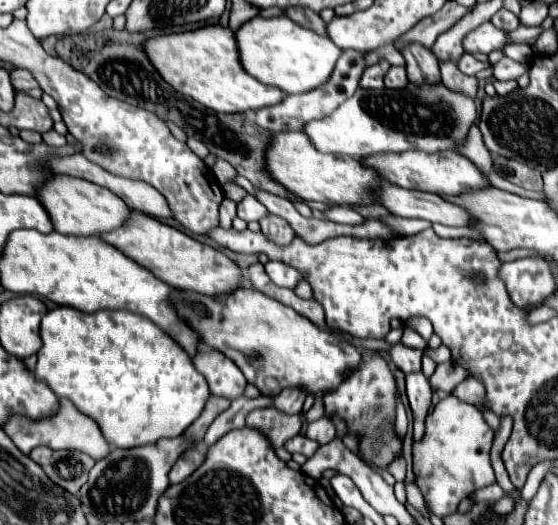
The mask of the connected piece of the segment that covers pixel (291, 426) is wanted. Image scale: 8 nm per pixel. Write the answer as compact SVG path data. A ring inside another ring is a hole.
M275 406L257 408L247 416L247 426L261 430L273 448L281 448L301 430L301 414L283 414Z

